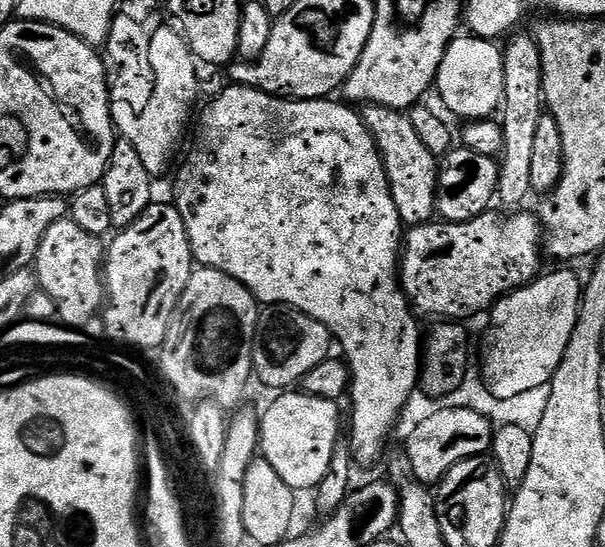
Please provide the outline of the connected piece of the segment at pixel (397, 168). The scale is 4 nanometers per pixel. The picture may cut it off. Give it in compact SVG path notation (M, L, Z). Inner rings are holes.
M366 104L360 109L361 120L377 144L381 161L387 174L391 198L395 198L395 210L399 210L402 225L428 224L437 210L437 173L439 160L423 146L415 126L411 126L404 111L378 104Z

